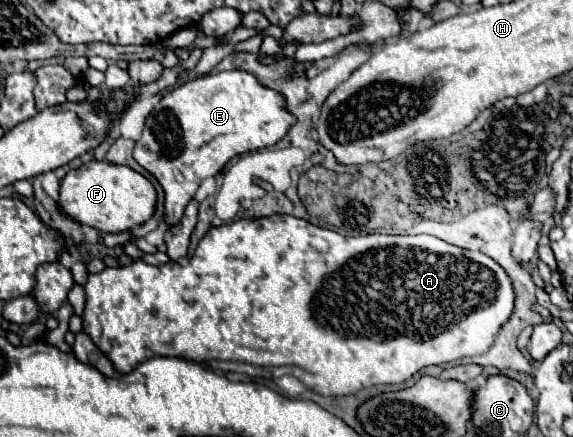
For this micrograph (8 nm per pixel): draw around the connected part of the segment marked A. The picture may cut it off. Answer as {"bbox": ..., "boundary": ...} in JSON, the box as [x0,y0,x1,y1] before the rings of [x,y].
{"bbox":[83,213,513,395],"boundary":[[[273,213],[271,217],[253,217],[253,219],[239,219],[221,227],[211,227],[207,235],[199,241],[195,255],[189,259],[187,265],[179,265],[169,261],[165,265],[153,267],[145,261],[133,261],[127,267],[107,267],[101,273],[89,275],[85,283],[85,313],[83,313],[83,331],[91,337],[91,341],[105,353],[105,357],[113,363],[119,373],[133,371],[139,363],[151,357],[179,357],[195,363],[203,363],[209,359],[221,361],[247,361],[251,365],[299,365],[307,369],[307,373],[315,373],[315,377],[327,377],[327,381],[319,381],[321,395],[349,395],[363,387],[371,385],[395,385],[411,379],[417,371],[427,365],[441,365],[469,355],[481,355],[491,345],[503,323],[513,313],[513,285],[501,265],[497,265],[491,257],[455,247],[445,243],[433,235],[359,235],[359,237],[343,237],[337,231],[317,227],[305,219]]]}

